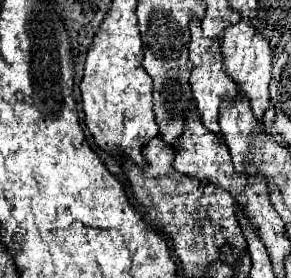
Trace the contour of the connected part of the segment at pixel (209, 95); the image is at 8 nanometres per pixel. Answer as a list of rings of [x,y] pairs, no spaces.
[[[192,19],[190,33],[192,33],[192,41],[190,41],[190,49],[188,49],[188,61],[192,63],[192,75],[190,75],[192,95],[196,99],[198,113],[202,117],[204,127],[220,137],[218,107],[224,101],[232,101],[238,95],[236,93],[238,87],[236,87],[236,81],[232,81],[232,77],[224,71],[224,57],[222,57],[222,51],[220,51],[220,43],[212,43],[212,39],[204,39],[198,19]]]

